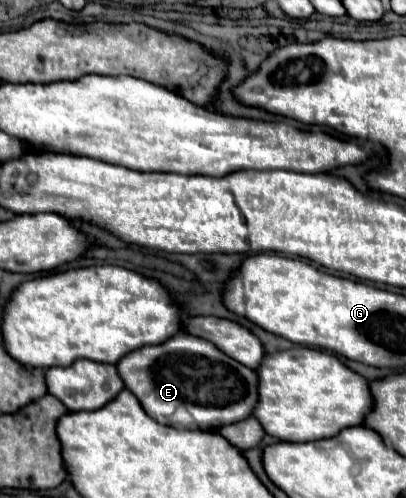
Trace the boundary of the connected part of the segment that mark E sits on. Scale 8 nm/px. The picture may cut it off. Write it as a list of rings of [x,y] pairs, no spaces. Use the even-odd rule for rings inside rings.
[[[180,332],[164,344],[138,348],[138,352],[126,354],[116,364],[124,386],[134,392],[146,414],[156,422],[168,426],[176,422],[192,430],[214,430],[252,414],[258,400],[256,372],[206,342],[208,340]],[[182,420],[188,422],[182,424]]]

